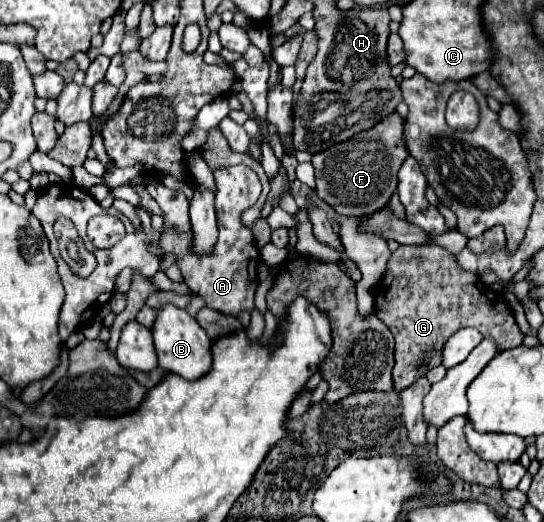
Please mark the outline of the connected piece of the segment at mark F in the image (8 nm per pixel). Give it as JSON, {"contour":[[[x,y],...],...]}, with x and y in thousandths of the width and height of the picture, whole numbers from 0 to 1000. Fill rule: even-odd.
{"contour":[[[726,215],[704,234],[689,238],[682,249],[667,249],[642,264],[638,272],[616,276],[597,291],[575,299],[579,337],[583,337],[583,375],[601,387],[619,410],[634,414],[682,414],[686,406],[711,395],[719,372],[730,360],[733,318],[752,299],[741,272],[741,226]]]}

